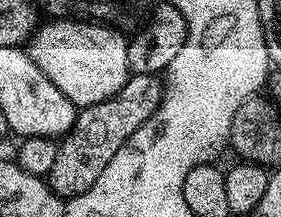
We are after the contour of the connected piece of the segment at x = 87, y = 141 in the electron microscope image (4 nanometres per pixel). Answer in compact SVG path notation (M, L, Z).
M136 73L128 76L125 87L117 95L105 99L101 103L84 105L75 114L73 127L62 138L57 160L53 163L50 173L45 180L50 185L51 190L58 197L70 199L80 197L109 167L109 159L121 151L121 147L159 109L159 104L163 101L163 90L165 81L162 76L150 73L141 75Z

